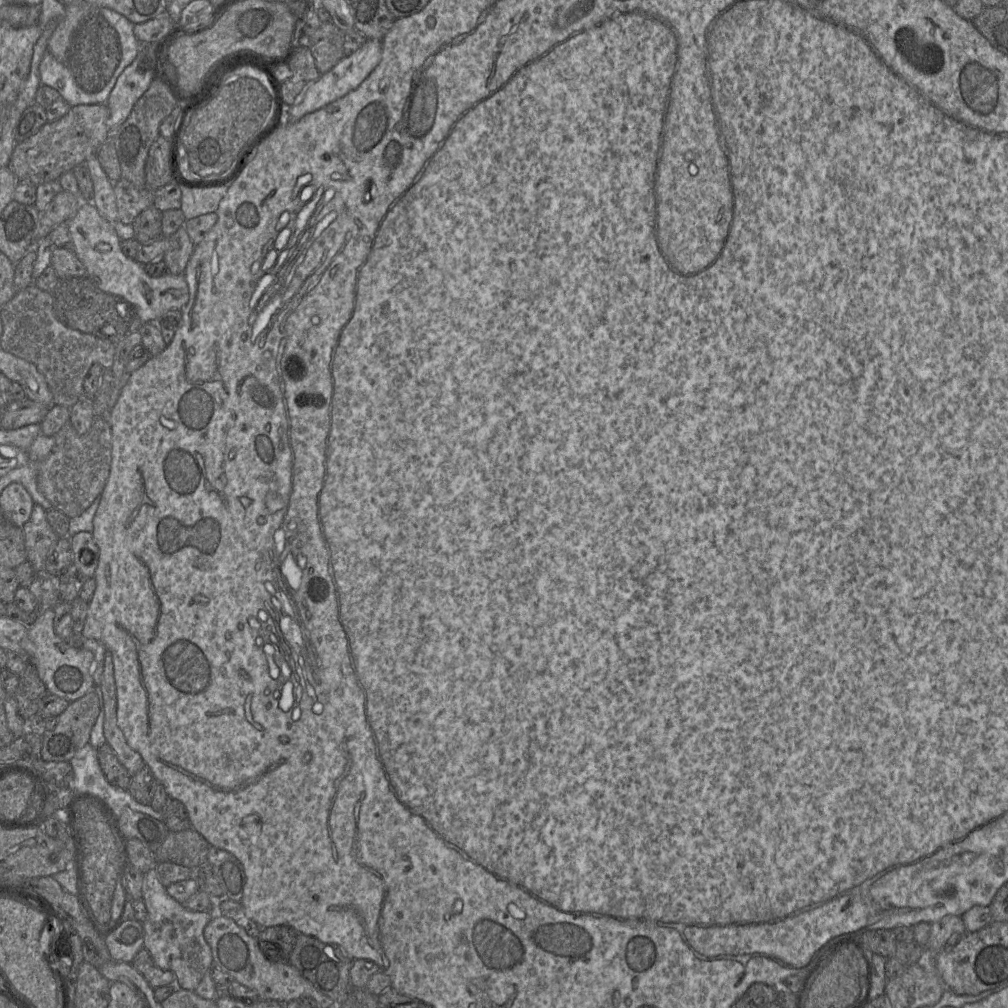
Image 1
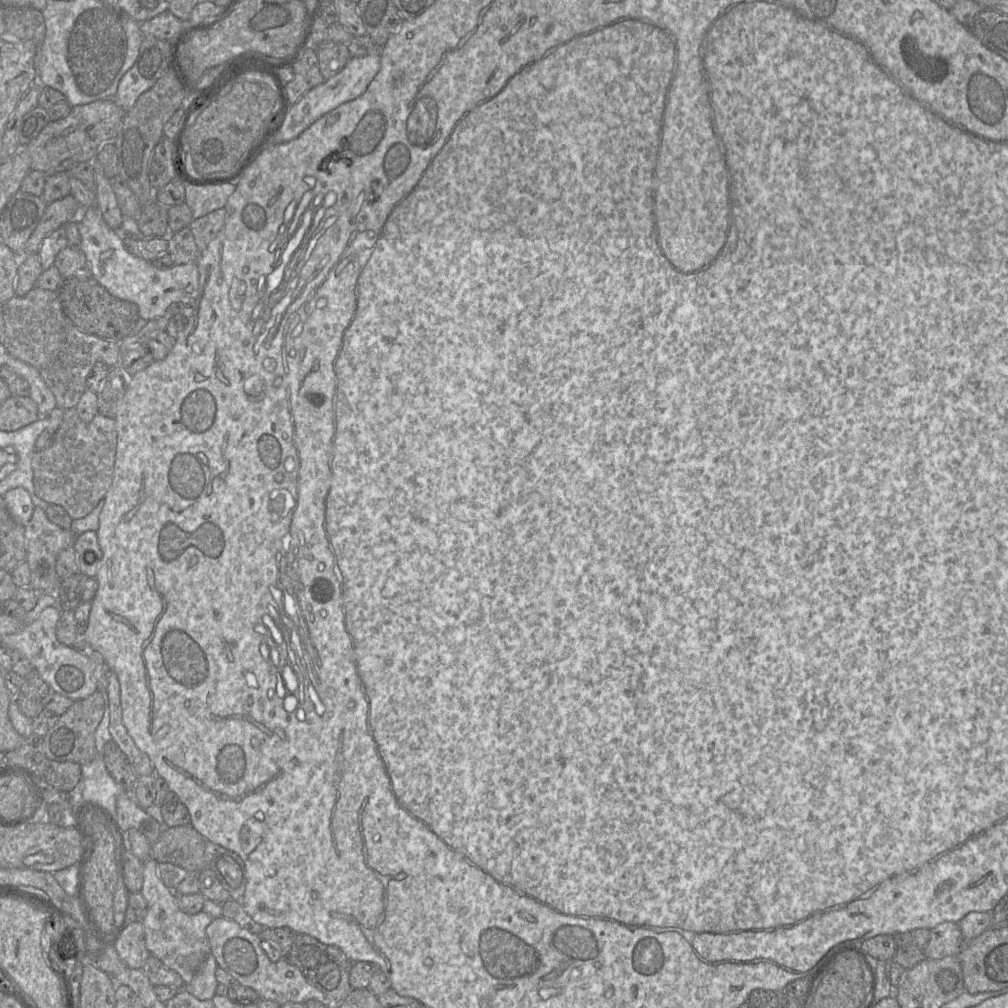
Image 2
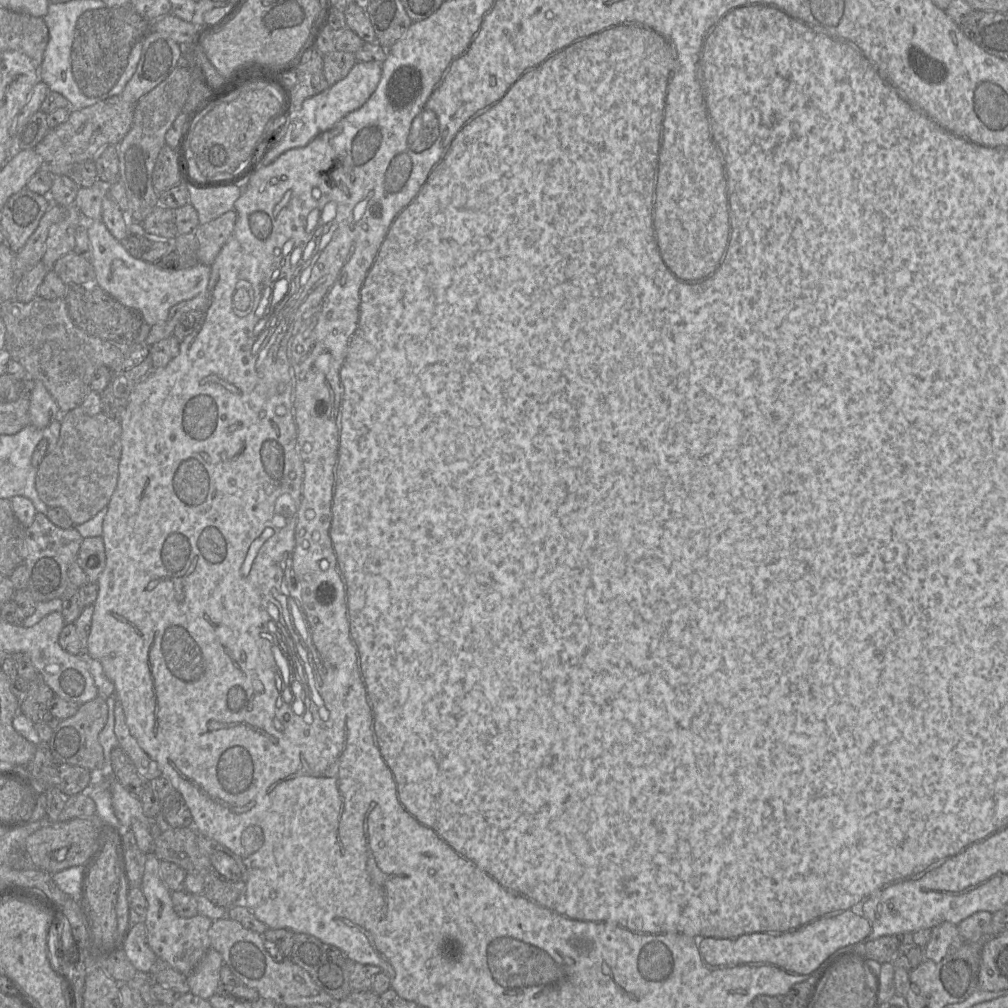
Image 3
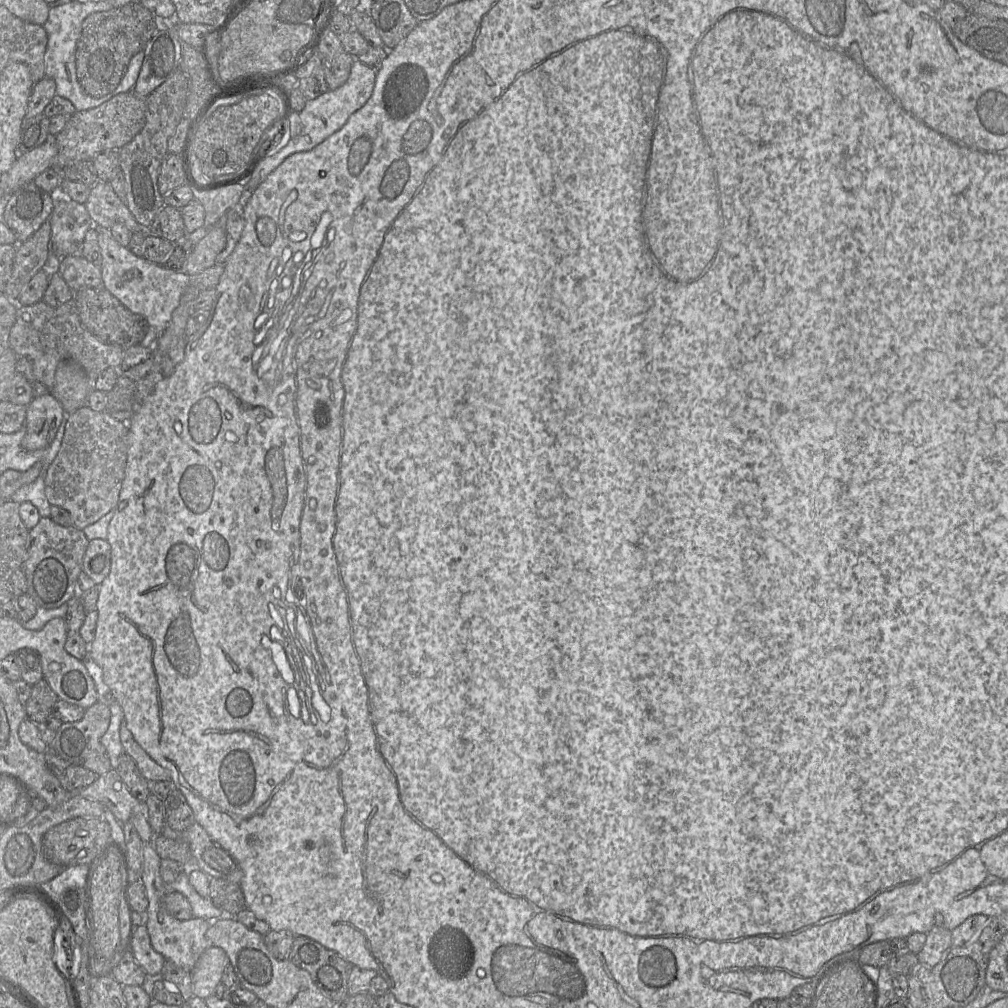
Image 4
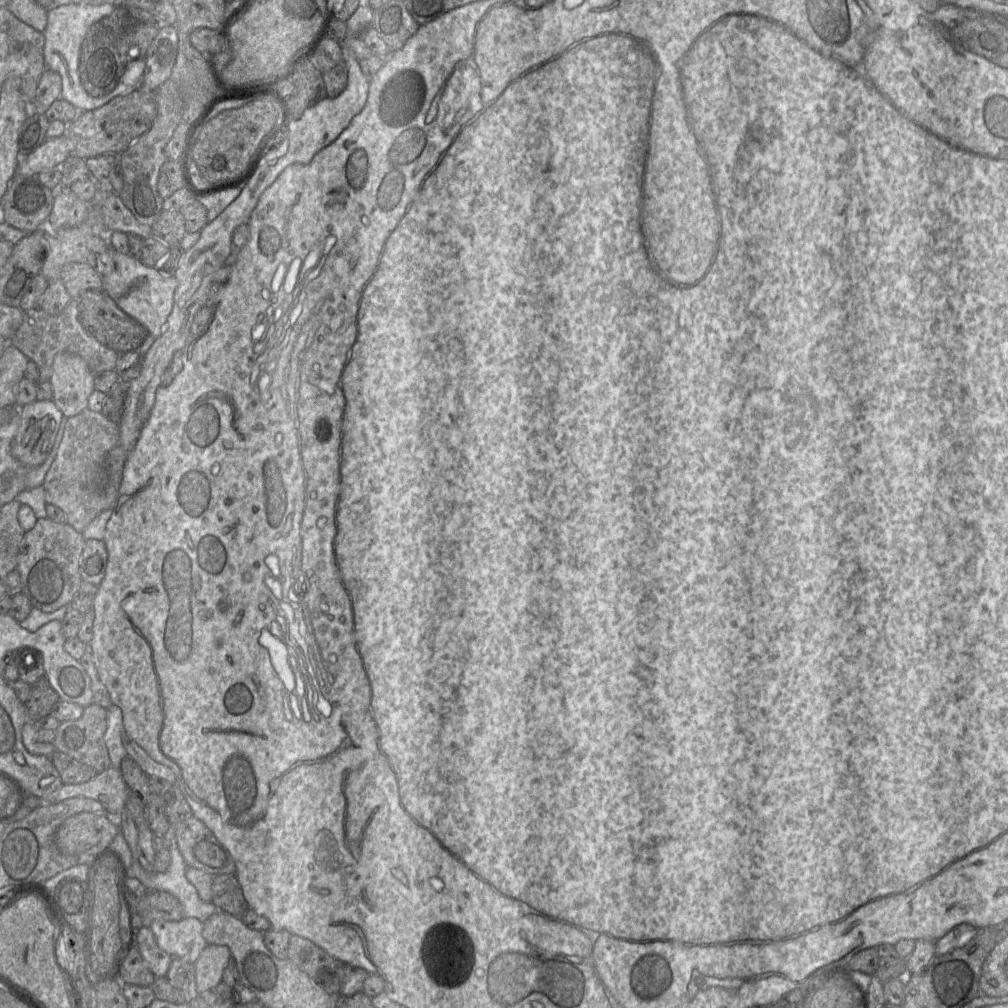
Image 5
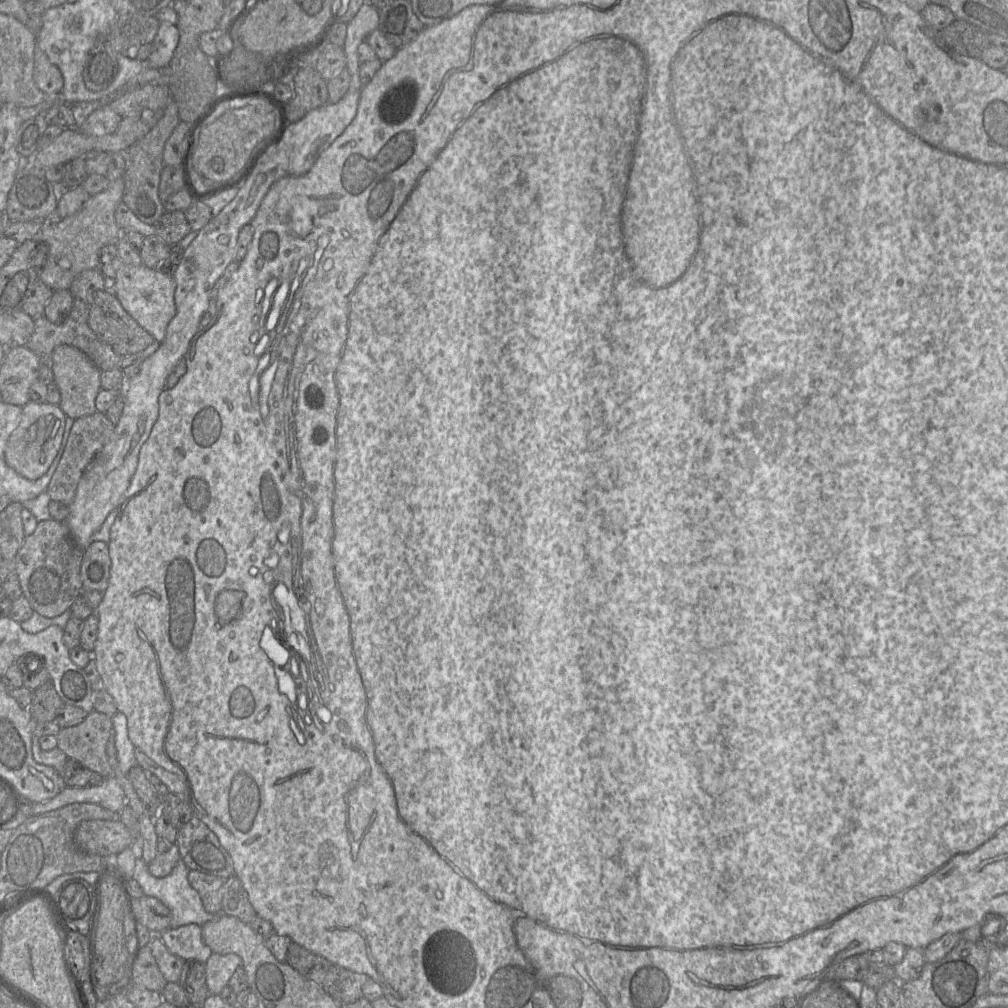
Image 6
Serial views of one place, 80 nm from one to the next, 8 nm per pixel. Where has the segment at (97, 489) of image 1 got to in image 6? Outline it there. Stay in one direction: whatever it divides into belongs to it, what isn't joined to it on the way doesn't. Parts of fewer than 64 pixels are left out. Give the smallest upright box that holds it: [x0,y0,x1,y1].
[47,411,115,506]

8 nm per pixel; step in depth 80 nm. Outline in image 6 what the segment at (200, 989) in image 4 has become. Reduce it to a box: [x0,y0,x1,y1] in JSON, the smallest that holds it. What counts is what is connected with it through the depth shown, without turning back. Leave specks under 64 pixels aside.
[205,953,242,994]

